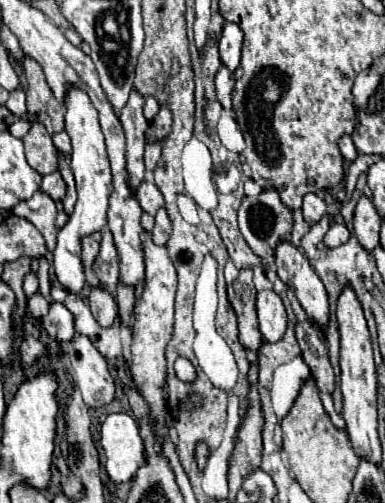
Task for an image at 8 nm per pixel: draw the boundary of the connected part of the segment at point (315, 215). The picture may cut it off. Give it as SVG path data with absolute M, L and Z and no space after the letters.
M308 193L304 197L304 203L302 203L302 213L304 213L304 219L314 225L322 219L322 215L326 213L326 203L322 197L318 197L316 193Z

